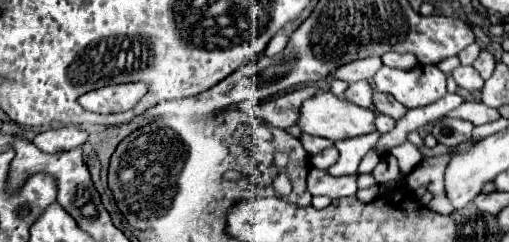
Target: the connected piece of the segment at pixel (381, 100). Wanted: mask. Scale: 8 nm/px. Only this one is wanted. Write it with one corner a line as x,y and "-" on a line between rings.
374,92
372,100
374,100
374,106
376,106
376,112
388,114
388,116
392,116
394,120
402,118
402,116
406,114
406,110
408,110
404,104
396,102
396,98
392,98
392,96
388,96
388,94
382,94
382,92

